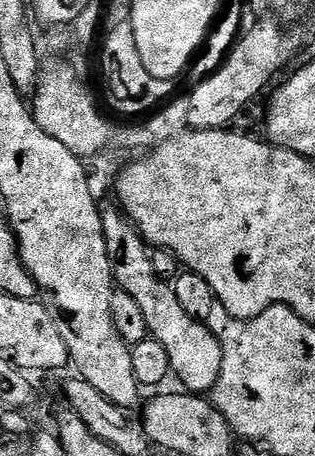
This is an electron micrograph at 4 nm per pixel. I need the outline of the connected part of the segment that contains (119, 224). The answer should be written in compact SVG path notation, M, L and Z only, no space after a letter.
M111 204L102 210L102 227L115 287L132 296L136 304L140 304L144 324L148 324L149 337L164 344L164 352L168 352L171 375L175 379L178 377L189 393L209 395L216 380L220 380L220 340L216 340L216 336L204 322L197 322L192 316L188 316L188 312L184 312L184 308L180 308L180 300L176 300L173 285L158 277L151 247L143 240L137 226L117 205Z

